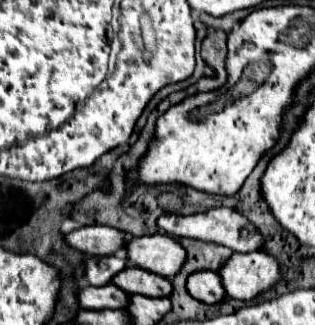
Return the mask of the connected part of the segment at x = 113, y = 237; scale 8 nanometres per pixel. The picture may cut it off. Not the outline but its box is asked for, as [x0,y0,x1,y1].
[64,225,128,257]

